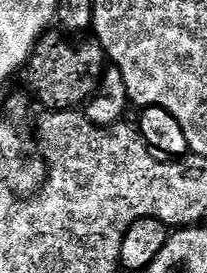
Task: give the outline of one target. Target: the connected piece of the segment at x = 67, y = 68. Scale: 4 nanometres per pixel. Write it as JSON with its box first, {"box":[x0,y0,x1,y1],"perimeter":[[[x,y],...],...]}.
{"box":[28,40,107,110],"perimeter":[[[90,40],[82,46],[53,46],[48,50],[44,44],[38,45],[34,49],[28,63],[29,86],[46,102],[49,110],[75,110],[82,104],[90,101],[93,95],[97,93],[101,77],[105,75],[107,69],[107,55],[100,42]]]}

